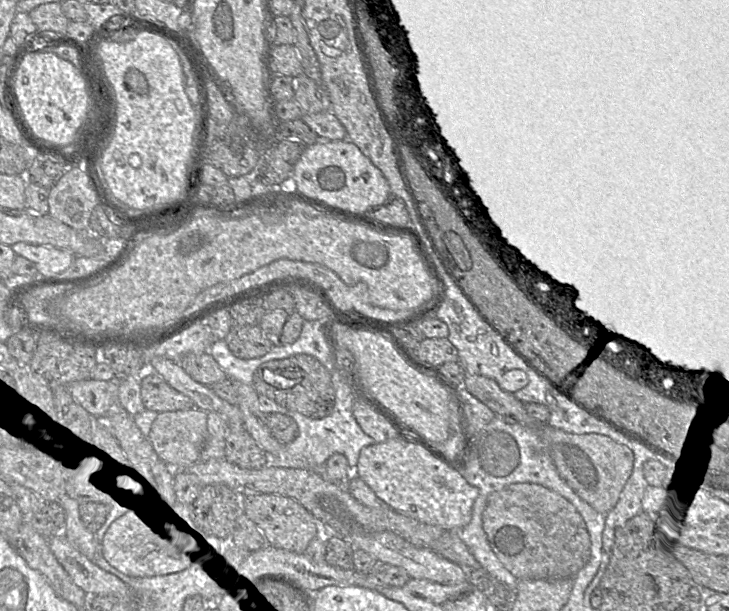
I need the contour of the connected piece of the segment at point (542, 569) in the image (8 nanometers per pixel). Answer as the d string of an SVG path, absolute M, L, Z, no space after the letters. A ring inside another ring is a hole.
M514 483L493 492L482 514L488 542L518 580L574 578L591 557L591 539L578 510L560 494L534 483Z

